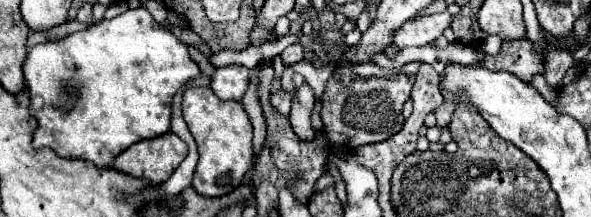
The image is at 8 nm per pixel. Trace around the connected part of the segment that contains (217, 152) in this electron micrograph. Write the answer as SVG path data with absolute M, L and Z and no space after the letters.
M194 87L184 91L182 115L200 153L192 187L206 197L228 195L252 167L252 125L248 113L238 101L216 99L210 87Z

